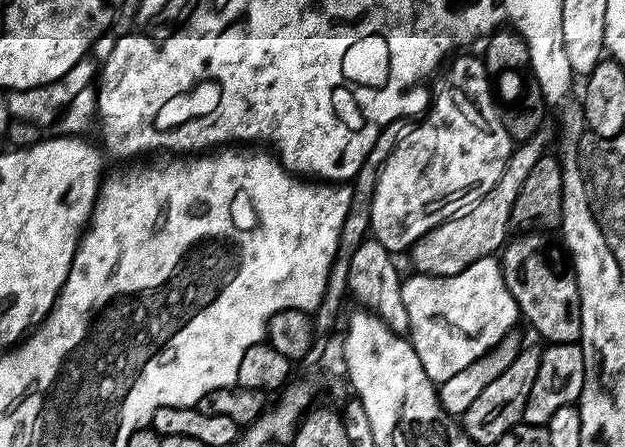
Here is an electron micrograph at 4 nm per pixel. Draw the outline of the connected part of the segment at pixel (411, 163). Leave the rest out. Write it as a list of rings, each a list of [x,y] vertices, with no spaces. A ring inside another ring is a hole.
[[[465,55],[454,56],[448,62],[449,70],[447,65],[444,70],[445,78],[442,79],[437,93],[435,89],[432,94],[427,112],[398,145],[396,142],[390,148],[389,157],[378,175],[369,227],[372,236],[394,255],[400,255],[404,249],[405,252],[412,250],[414,243],[435,227],[439,227],[439,223],[458,216],[474,205],[480,197],[485,197],[487,191],[491,191],[491,187],[499,183],[499,175],[503,175],[509,154],[515,148],[513,138],[507,135],[501,122],[501,109],[495,100],[484,60],[480,56],[461,56]]]

